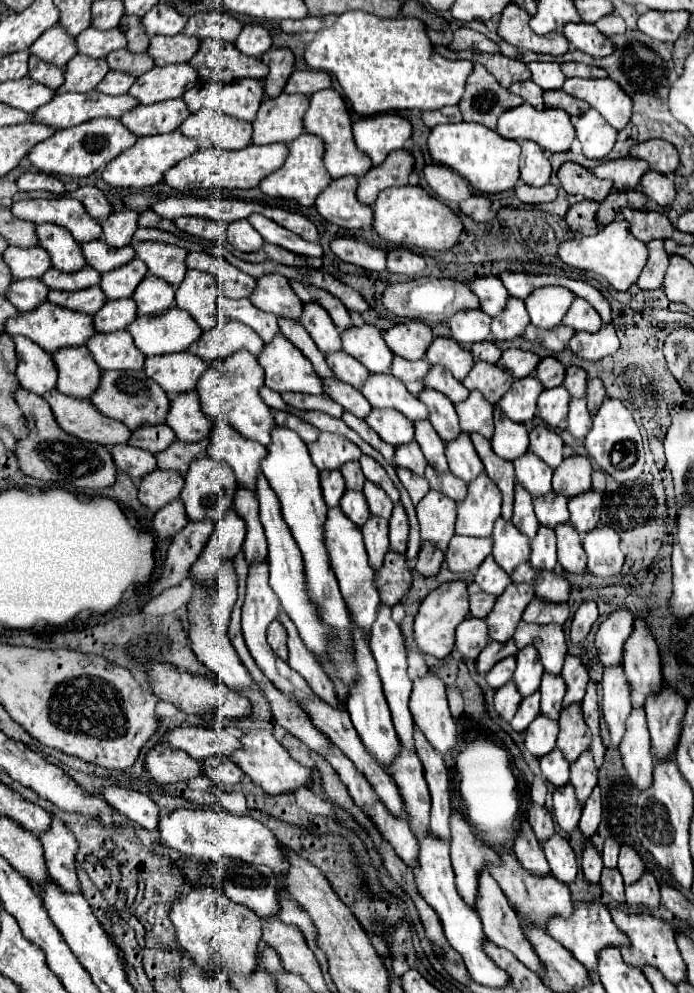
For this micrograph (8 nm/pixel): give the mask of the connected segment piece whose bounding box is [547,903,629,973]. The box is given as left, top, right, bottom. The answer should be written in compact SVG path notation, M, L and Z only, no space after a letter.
M575 903L573 917L571 919L561 919L561 917L551 919L547 925L547 931L555 941L559 941L563 947L567 947L571 951L571 955L591 973L597 971L599 951L603 951L605 947L629 947L629 939L625 939L625 935L621 935L621 931L617 929L617 925L611 919L607 907L599 905L599 903Z

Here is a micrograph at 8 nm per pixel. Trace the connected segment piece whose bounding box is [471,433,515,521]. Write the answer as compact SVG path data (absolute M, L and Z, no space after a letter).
M473 433L471 435L471 441L475 445L475 451L479 453L483 465L485 465L485 471L489 475L489 479L501 489L503 493L503 519L505 521L511 521L513 517L513 487L515 487L515 475L513 475L513 463L511 461L505 461L505 459L499 459L493 449L491 449L491 443L483 437L483 435L477 435Z

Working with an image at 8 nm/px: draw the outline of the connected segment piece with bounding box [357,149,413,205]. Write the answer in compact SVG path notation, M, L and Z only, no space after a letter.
M399 149L387 155L387 159L365 173L357 185L357 199L365 205L373 205L379 191L387 187L401 187L407 185L407 177L413 169L413 157L409 151Z

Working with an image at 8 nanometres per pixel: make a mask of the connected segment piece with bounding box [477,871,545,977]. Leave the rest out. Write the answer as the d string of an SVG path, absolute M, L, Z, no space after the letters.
M483 871L481 877L479 877L479 897L477 897L477 915L481 917L481 923L483 923L483 931L487 935L487 939L491 943L495 943L497 947L503 947L503 949L509 949L523 965L527 965L533 973L537 973L539 977L545 975L545 965L541 963L539 955L533 951L531 943L525 939L525 933L523 933L523 927L521 927L521 921L519 917L515 915L513 907L509 905L509 901L505 899L501 887L497 887L497 881L489 875L489 871Z

